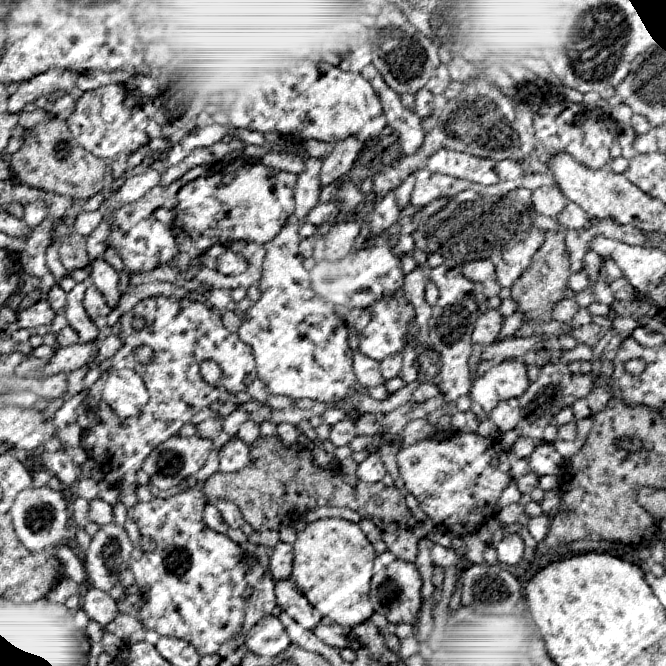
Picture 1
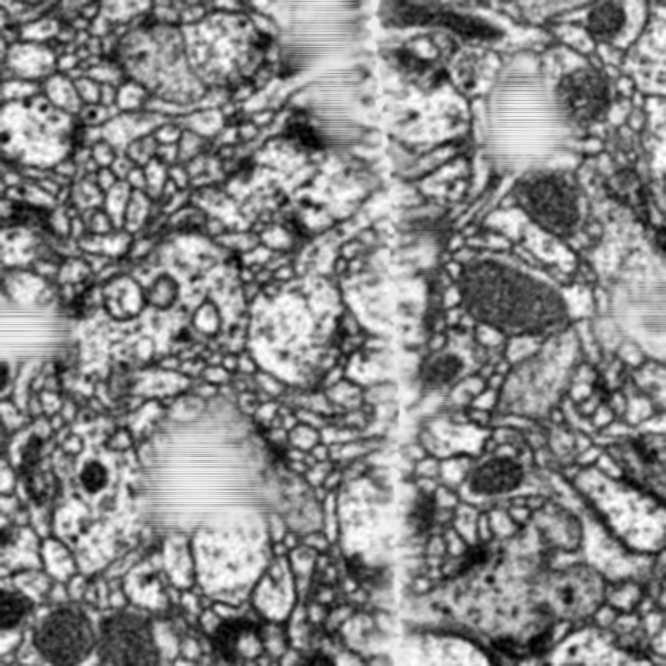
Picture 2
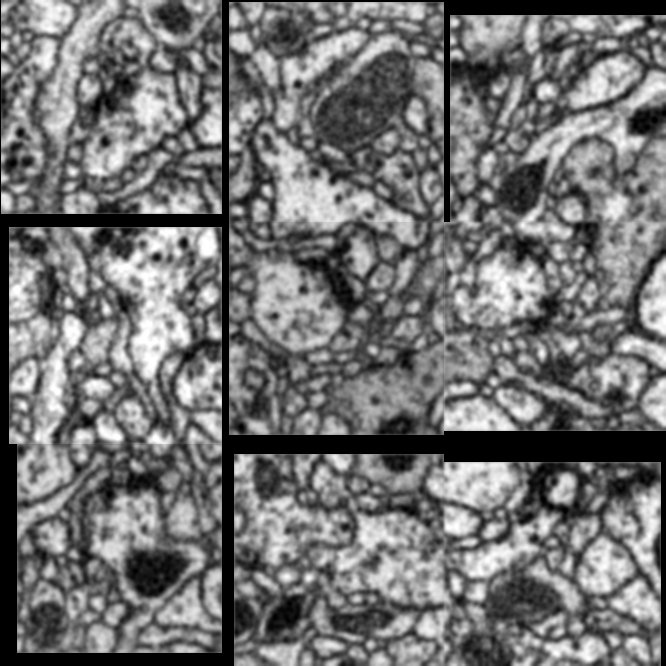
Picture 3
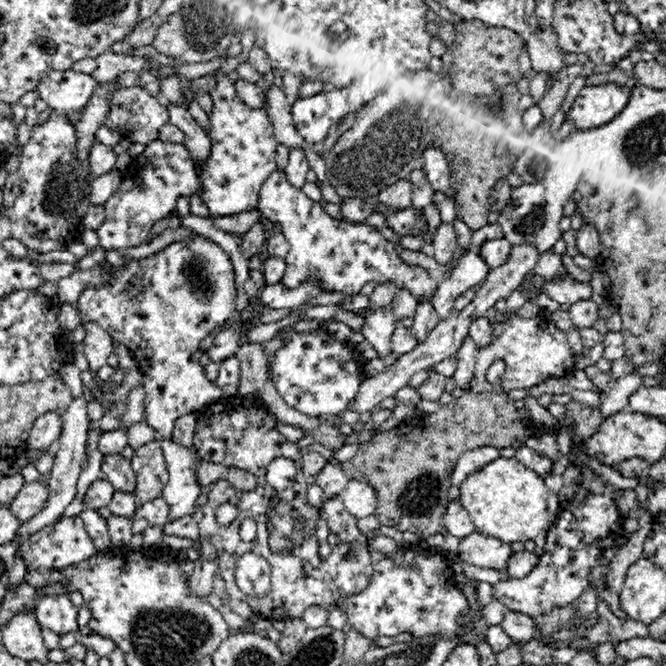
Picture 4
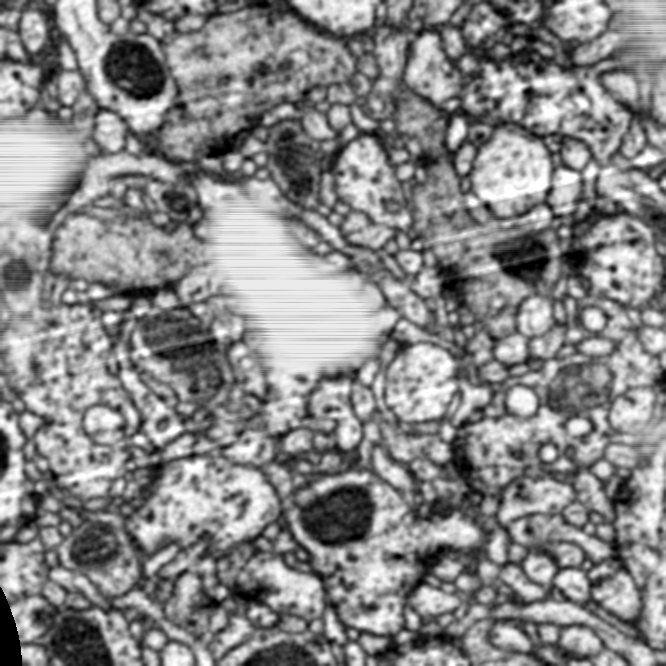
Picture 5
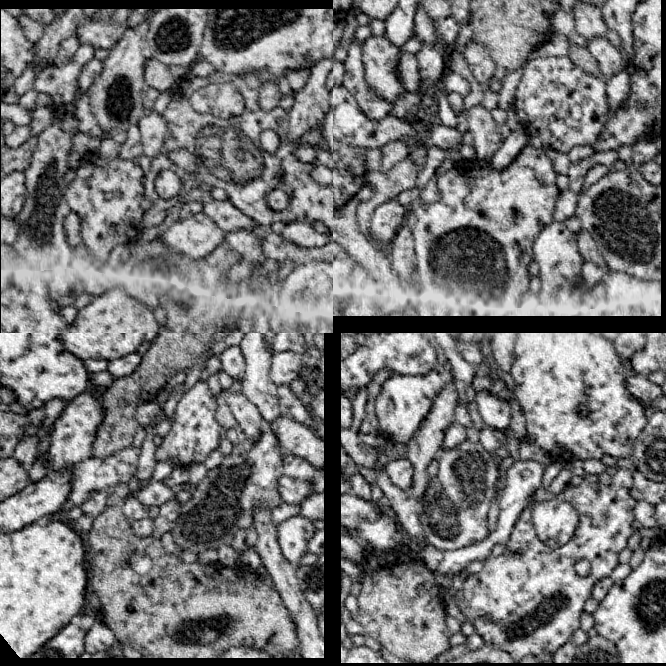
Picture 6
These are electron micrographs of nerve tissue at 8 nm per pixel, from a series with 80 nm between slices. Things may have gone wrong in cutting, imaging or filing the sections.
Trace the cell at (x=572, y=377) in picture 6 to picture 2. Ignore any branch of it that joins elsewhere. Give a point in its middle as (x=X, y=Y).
(x=449, y=185)

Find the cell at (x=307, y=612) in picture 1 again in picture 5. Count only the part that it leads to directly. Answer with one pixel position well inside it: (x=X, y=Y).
(x=567, y=189)

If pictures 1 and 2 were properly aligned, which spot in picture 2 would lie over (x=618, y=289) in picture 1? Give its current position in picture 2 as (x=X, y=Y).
(x=607, y=413)

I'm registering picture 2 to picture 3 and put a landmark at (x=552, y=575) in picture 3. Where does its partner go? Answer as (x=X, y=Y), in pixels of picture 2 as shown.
(x=162, y=665)

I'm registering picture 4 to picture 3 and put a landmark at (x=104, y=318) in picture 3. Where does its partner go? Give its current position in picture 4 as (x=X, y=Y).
(x=121, y=376)

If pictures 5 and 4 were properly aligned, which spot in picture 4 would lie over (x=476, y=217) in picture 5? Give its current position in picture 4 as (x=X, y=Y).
(x=469, y=456)

